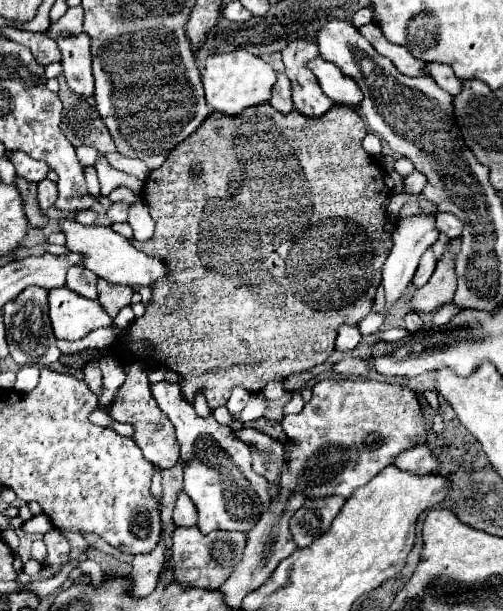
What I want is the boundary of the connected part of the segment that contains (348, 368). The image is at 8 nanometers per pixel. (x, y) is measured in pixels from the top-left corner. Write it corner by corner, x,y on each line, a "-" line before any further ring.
344,357
344,359
340,359
338,363
334,363
334,367
332,367
336,373
340,373
340,375
368,375
368,371
370,371
370,367
368,367
368,361
362,361
362,359
354,359
354,357

